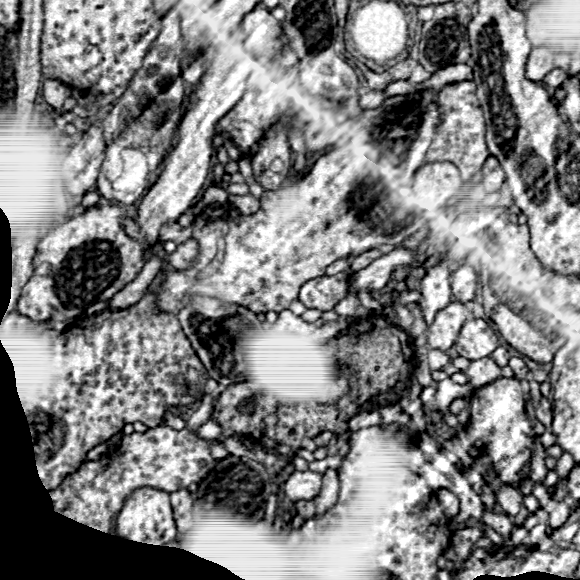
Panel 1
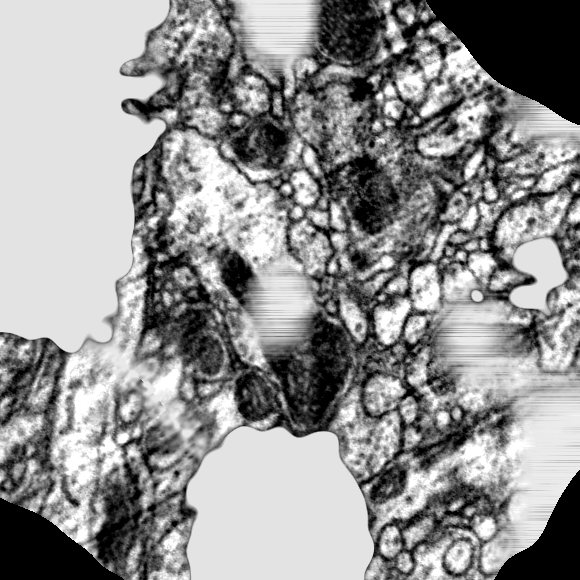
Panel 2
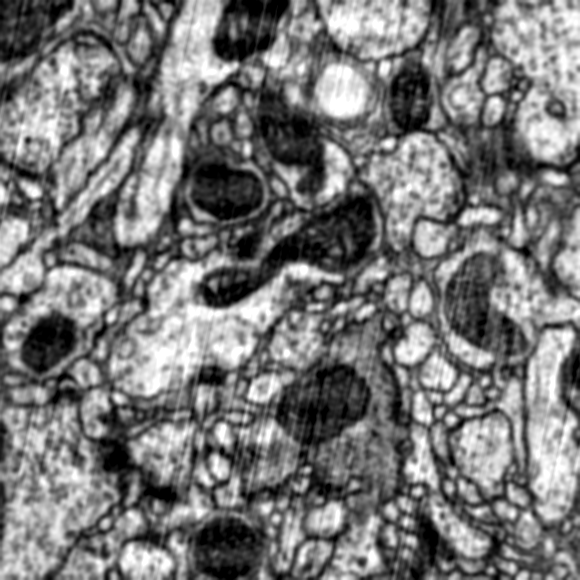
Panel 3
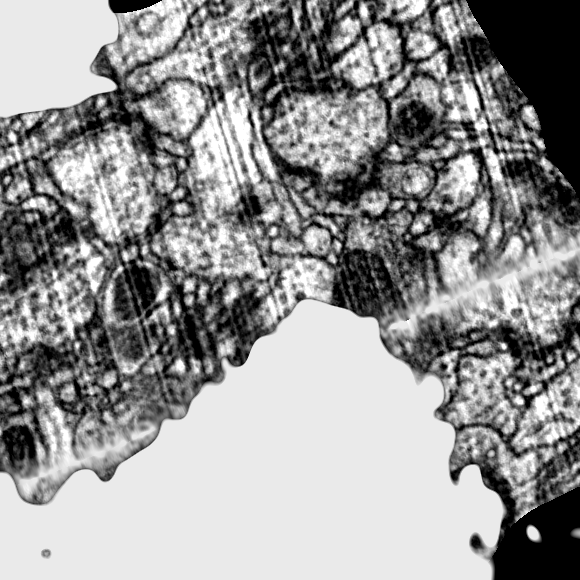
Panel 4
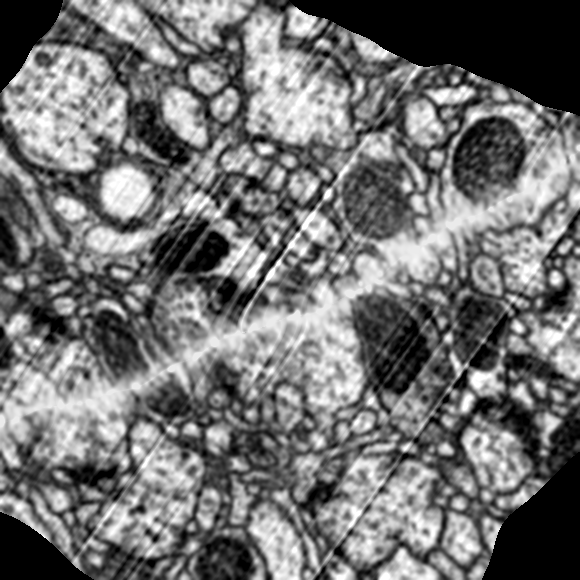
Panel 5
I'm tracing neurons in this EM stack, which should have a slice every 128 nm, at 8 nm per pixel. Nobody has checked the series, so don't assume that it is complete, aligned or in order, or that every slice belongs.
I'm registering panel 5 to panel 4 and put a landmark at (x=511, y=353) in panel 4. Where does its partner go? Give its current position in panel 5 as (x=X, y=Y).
(x=557, y=297)

